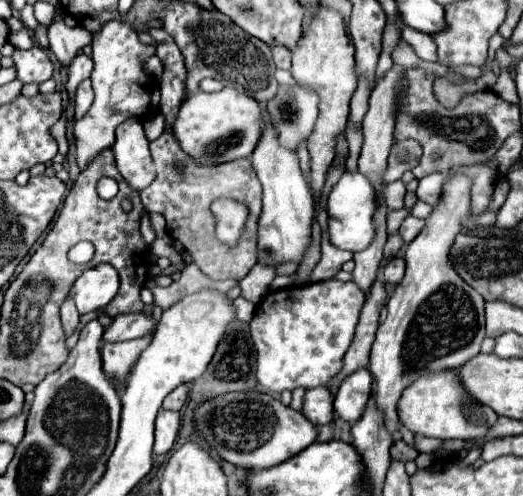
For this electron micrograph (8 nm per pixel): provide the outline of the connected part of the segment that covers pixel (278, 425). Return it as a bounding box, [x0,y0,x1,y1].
[195,392,317,470]

